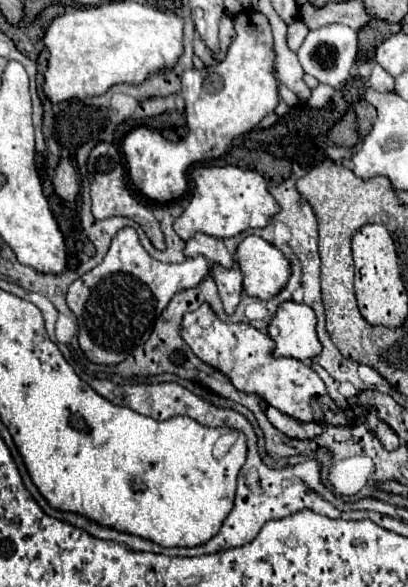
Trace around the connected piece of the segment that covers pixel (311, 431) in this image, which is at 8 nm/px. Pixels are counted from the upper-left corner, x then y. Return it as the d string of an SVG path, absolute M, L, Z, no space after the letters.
M266 401L260 403L262 411L266 413L268 421L280 429L282 433L286 433L288 437L294 437L294 439L312 439L314 435L320 435L322 433L322 425L318 423L304 423L304 421L298 421L286 413L280 413L276 407L268 405Z

